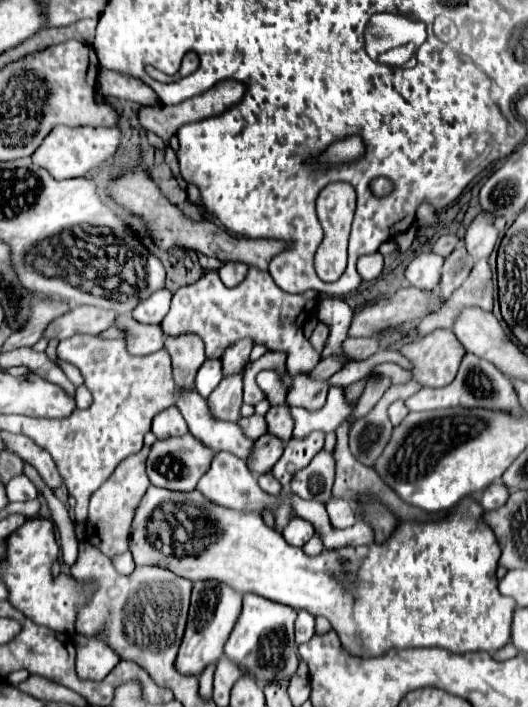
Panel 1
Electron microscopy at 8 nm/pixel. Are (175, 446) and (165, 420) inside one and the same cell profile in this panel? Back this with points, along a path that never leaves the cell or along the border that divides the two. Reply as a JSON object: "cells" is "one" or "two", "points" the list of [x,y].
{"cells":"two","points":[[157,440],[167,439],[173,436],[185,435],[188,432]]}

